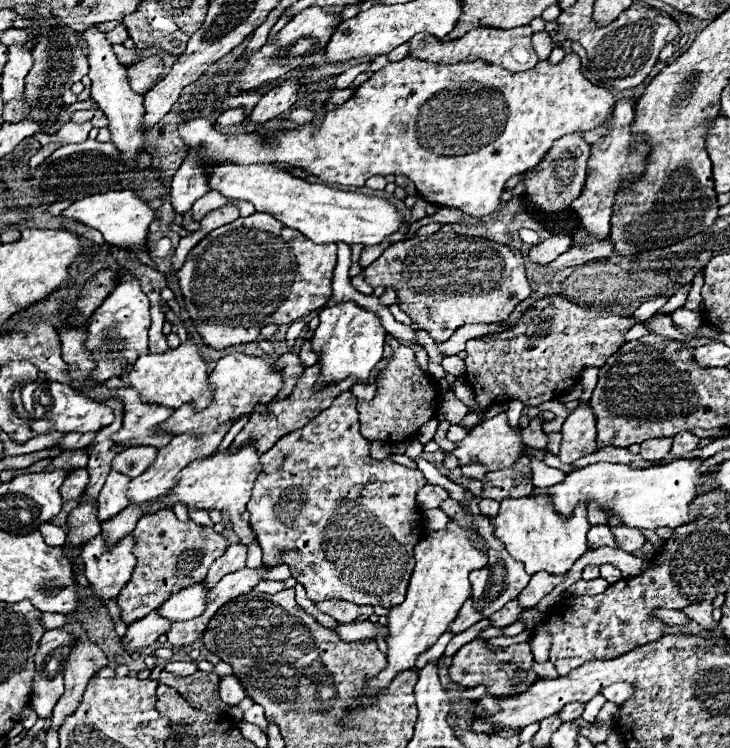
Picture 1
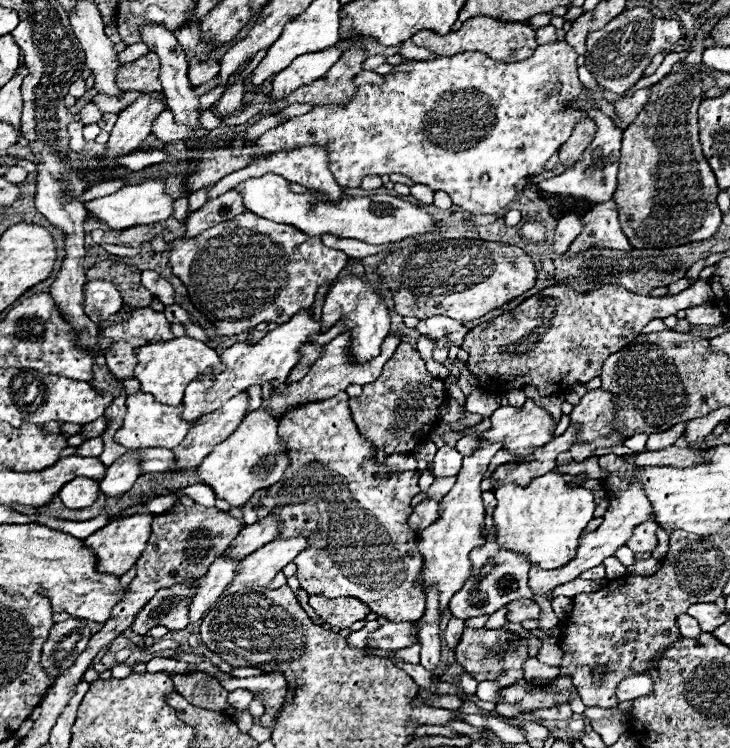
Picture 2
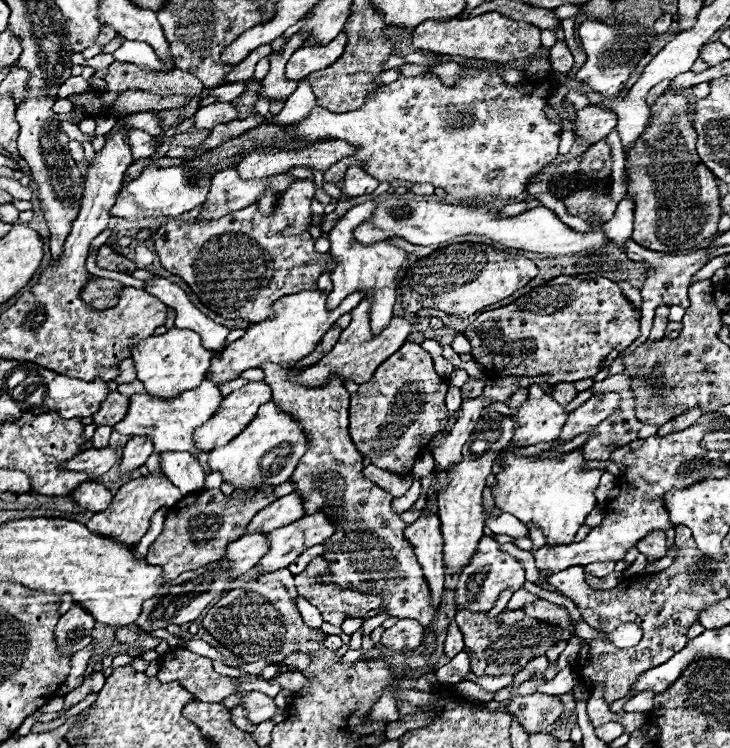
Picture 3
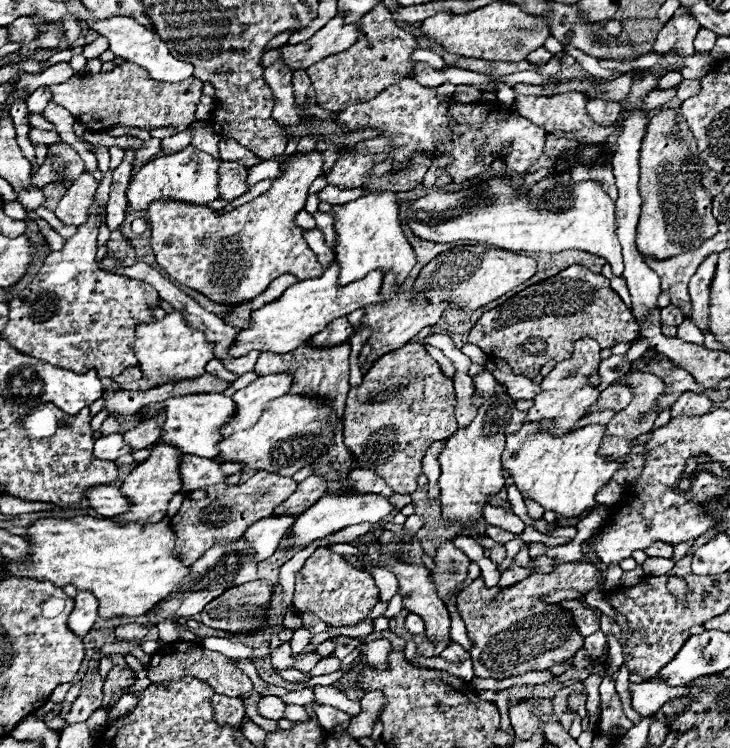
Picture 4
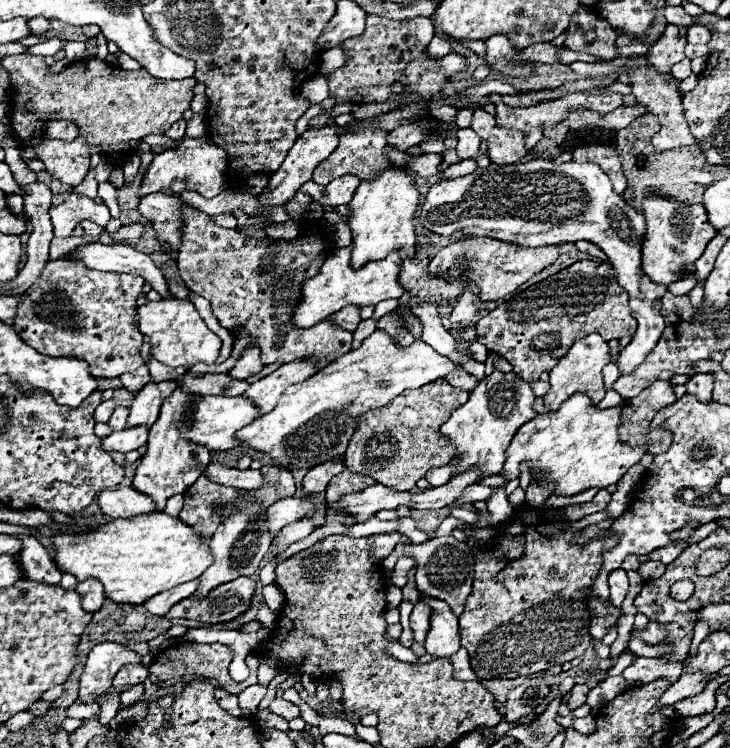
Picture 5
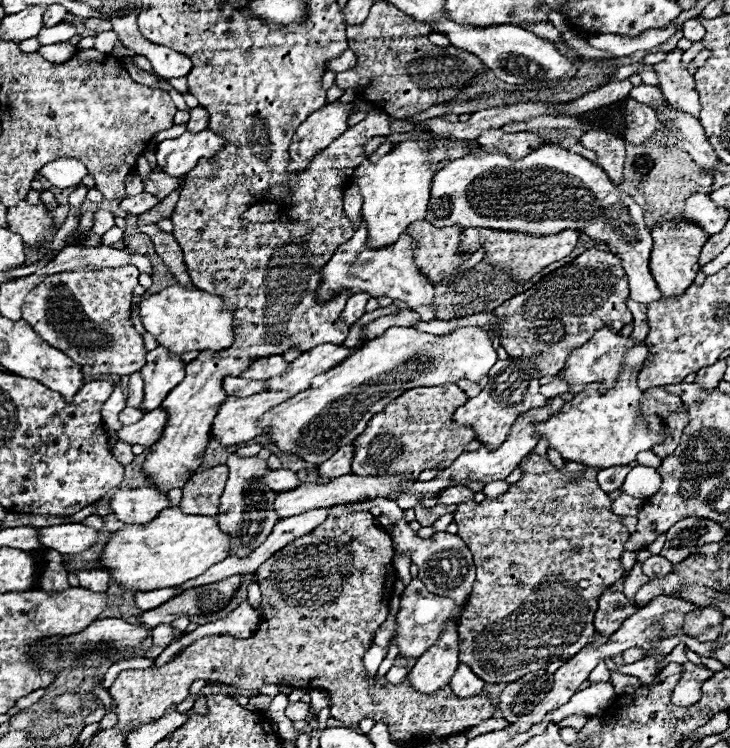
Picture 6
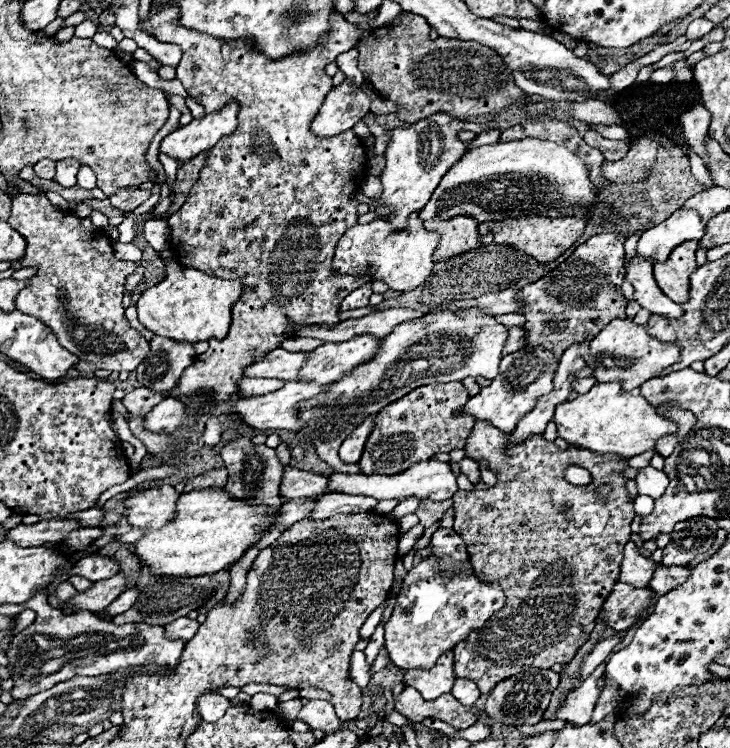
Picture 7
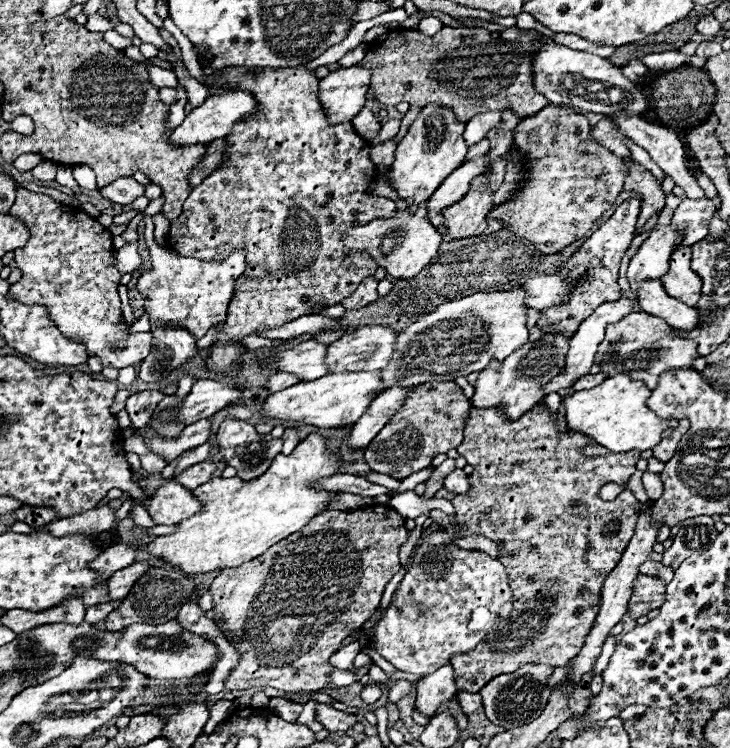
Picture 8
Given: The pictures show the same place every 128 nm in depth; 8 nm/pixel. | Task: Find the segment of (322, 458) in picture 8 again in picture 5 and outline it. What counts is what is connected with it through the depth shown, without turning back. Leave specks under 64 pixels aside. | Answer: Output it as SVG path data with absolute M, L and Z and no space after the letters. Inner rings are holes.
M164 512L112 522L76 532L60 530L52 538L54 562L62 574L72 574L80 582L94 578L104 586L108 600L116 604L144 604L152 596L196 580L210 564L210 540L204 540L182 520Z

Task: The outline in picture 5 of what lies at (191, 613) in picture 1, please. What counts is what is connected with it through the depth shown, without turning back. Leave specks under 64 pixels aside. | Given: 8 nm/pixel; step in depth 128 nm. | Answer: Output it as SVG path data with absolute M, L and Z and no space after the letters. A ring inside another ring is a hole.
M292 496L292 498L284 498L276 504L272 504L266 510L266 522L268 522L268 532L272 534L272 538L288 524L304 518L308 512L316 510L316 504L312 502L312 498L306 496Z

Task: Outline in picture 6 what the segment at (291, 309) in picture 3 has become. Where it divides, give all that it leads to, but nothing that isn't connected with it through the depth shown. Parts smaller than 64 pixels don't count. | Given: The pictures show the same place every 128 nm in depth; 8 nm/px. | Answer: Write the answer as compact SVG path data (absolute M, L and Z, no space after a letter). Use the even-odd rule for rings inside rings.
M362 222L360 228L354 232L354 236L346 244L342 244L334 252L332 260L322 268L322 280L316 290L318 302L334 300L340 292L348 292L350 296L366 292L372 298L388 296L392 300L406 302L406 306L410 310L418 312L424 322L436 320L436 304L432 300L434 286L428 284L424 274L420 274L418 268L414 266L414 248L416 246L412 242L412 236L408 236L408 233L404 232L396 244L378 248L378 250L364 248L364 242L366 242L366 226Z

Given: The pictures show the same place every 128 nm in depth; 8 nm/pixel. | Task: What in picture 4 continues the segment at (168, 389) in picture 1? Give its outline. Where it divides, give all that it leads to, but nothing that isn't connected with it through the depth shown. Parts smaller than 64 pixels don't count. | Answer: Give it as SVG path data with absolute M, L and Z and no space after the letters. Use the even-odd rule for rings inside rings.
M180 312L166 314L164 320L156 320L152 324L142 324L134 332L136 340L130 344L138 358L138 368L142 370L142 378L150 380L152 386L162 386L168 382L180 382L180 380L196 380L204 374L204 366L214 358L212 348L214 344L204 340L204 334L200 334L194 328L188 328L182 320Z

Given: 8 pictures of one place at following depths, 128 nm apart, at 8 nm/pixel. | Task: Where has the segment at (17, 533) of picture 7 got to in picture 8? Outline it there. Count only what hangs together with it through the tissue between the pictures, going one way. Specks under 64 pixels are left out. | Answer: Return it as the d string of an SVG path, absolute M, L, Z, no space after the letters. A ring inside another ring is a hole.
M100 506L100 508L94 508L92 512L84 512L84 514L80 514L80 516L70 516L70 518L54 520L54 522L46 524L44 528L46 528L52 536L98 534L98 532L106 532L106 530L112 528L114 516L116 516L114 510L110 510L108 506Z

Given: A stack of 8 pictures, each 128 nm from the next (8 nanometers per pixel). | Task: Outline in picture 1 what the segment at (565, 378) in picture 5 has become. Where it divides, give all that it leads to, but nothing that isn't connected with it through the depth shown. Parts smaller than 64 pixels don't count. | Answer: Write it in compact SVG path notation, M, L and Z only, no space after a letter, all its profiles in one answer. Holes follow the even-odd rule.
M498 414L490 420L484 420L482 424L478 424L476 428L470 430L470 434L456 442L456 448L454 450L448 450L444 454L452 454L454 458L458 458L458 464L460 466L468 466L468 464L482 464L486 466L488 472L494 472L494 470L500 470L500 468L506 468L506 466L512 466L522 454L524 454L524 448L522 448L522 434L520 430L514 432L510 430L508 422L506 422L506 414Z

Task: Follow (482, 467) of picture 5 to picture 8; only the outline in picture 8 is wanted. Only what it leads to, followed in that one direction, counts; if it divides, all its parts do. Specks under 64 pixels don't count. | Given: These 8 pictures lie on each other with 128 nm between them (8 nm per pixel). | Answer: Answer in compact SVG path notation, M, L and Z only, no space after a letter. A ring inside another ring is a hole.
M544 334L536 342L528 342L522 348L514 350L502 364L500 372L496 372L496 364L490 364L488 370L480 372L474 388L472 406L474 408L496 408L504 406L506 418L508 420L518 420L528 412L528 408L536 406L542 398L542 386L548 384L554 376L558 376L564 370L566 364L566 352L568 352L568 338L554 336L554 334Z

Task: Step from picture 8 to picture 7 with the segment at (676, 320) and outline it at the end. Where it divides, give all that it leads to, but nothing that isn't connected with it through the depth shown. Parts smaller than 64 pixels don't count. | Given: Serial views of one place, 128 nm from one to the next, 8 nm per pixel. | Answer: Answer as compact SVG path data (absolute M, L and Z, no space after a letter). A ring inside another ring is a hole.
M630 258L628 260L628 270L626 270L626 280L634 286L634 296L636 302L650 310L652 314L662 314L668 318L680 316L680 304L672 302L668 296L664 296L652 276L652 264L646 258Z

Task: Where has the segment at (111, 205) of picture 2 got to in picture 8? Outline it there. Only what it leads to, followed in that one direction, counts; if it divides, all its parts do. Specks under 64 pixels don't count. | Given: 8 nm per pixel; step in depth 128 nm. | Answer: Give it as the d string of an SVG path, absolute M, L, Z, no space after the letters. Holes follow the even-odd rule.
M220 92L218 96L212 96L208 98L202 106L194 108L186 120L182 122L182 126L178 126L172 136L170 136L170 144L174 148L182 148L182 146L194 146L194 144L210 144L218 138L224 138L230 130L232 130L232 124L244 120L244 116L252 114L256 110L256 102L254 102L254 96L250 92Z

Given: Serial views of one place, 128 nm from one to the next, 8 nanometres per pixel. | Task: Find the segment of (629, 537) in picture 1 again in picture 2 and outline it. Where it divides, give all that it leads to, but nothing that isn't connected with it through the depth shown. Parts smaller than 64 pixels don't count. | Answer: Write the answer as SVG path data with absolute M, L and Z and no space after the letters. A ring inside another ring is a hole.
M648 520L644 524L638 524L628 540L628 548L632 552L652 552L656 548L656 530L658 530L658 524Z

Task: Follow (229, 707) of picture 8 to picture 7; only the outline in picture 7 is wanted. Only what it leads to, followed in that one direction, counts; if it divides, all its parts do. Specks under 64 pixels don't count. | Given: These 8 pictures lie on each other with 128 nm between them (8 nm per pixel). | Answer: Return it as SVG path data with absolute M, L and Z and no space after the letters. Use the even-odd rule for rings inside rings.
M208 694L198 700L198 714L202 716L202 720L214 722L216 718L220 718L226 712L228 706L232 706L228 698L224 698L220 694Z

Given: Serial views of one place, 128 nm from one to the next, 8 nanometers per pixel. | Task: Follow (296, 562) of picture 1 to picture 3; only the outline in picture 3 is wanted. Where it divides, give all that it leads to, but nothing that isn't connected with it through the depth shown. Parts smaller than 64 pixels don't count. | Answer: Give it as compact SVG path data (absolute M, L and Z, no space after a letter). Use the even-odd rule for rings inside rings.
M276 364L264 366L266 382L272 388L272 400L280 406L282 412L292 416L300 424L300 428L306 434L306 440L310 442L306 454L302 456L300 464L296 466L290 478L294 482L294 492L302 496L304 514L314 514L322 510L336 524L336 532L328 540L324 540L326 550L322 554L322 558L328 562L330 582L336 584L338 588L354 588L354 590L364 590L364 592L382 596L382 612L386 612L392 618L398 618L398 620L414 618L414 620L420 620L420 624L424 626L432 624L438 616L438 610L430 606L430 592L428 592L428 584L424 580L422 568L416 560L412 544L404 538L406 522L402 522L400 514L392 510L394 496L364 476L364 466L362 466L364 458L352 444L352 438L348 432L348 396L350 394L346 392L344 384L336 378L320 388L304 388L300 384L288 382L288 376L294 376L298 372L302 370L296 370L294 366L290 368L280 368Z

